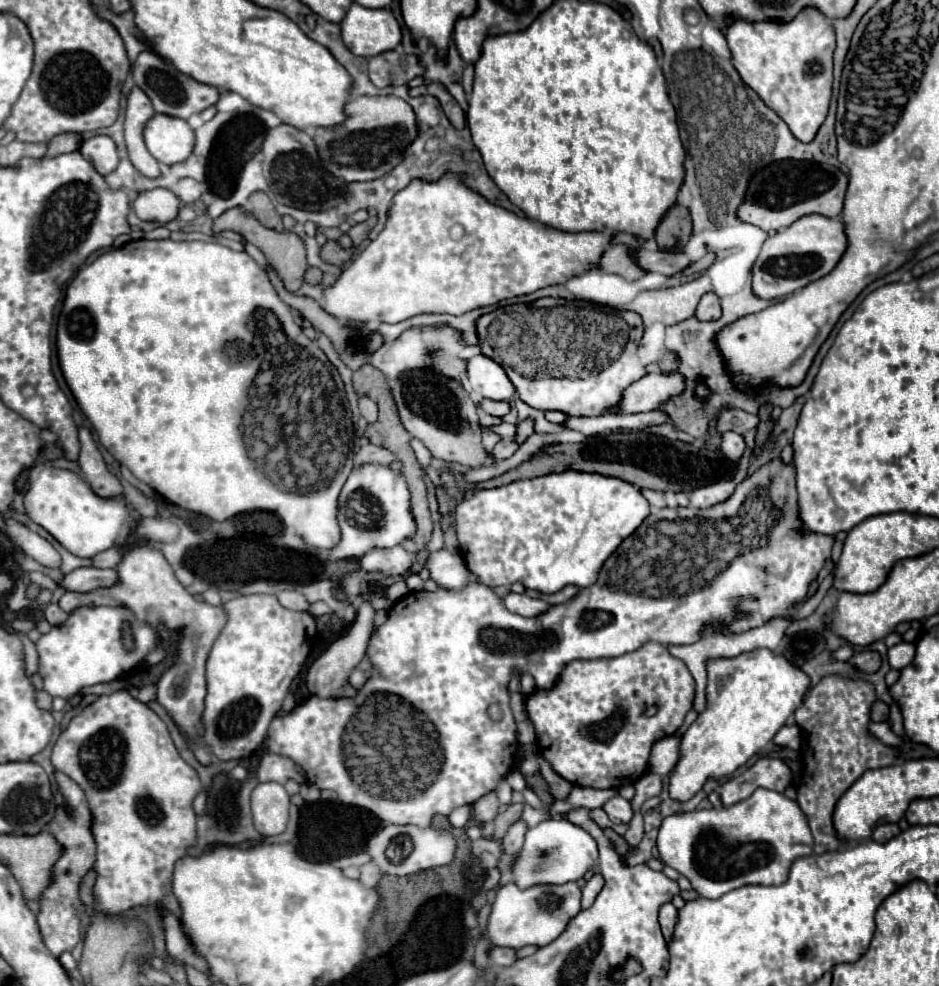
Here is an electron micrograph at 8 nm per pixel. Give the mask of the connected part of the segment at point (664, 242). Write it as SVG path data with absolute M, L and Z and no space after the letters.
M680 203L670 207L666 215L660 219L656 227L656 241L660 249L674 251L680 247L680 243L688 243L692 231L692 219L688 209L682 209Z

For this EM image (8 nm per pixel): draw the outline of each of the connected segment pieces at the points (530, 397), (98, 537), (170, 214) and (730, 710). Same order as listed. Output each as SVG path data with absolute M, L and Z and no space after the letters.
M550 297L538 299L532 305L506 305L478 319L482 353L504 367L520 399L540 411L562 411L572 417L598 417L618 411L624 389L648 373L638 361L638 345L642 335L644 323L634 311Z
M52 465L44 467L30 483L30 491L24 495L24 507L34 523L42 525L76 557L94 557L110 549L132 517L132 511L124 501L100 497L80 475Z
M168 189L144 191L134 201L134 211L142 221L156 221L164 225L178 217L180 199Z
M754 649L730 659L708 659L706 669L710 685L706 685L706 709L684 733L682 757L670 779L670 797L678 801L696 795L708 777L732 775L754 753L762 751L804 703L810 689L810 677L782 653L770 649Z

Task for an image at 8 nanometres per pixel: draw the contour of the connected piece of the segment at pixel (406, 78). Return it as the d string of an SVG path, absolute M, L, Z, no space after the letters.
M388 51L376 57L370 57L368 63L370 81L376 87L388 87L388 85L406 85L414 77L424 73L424 67L420 65L420 59L416 55L410 55L410 63L406 55L400 55L396 51Z

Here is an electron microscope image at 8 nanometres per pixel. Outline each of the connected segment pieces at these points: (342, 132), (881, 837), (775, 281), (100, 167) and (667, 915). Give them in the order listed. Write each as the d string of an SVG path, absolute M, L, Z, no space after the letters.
M396 95L350 99L346 115L348 119L344 123L314 131L322 167L346 183L374 181L388 175L404 159L406 147L412 145L420 133L412 105Z
M884 823L884 825L878 825L878 827L874 829L872 839L878 841L878 843L884 843L884 841L896 837L898 833L900 833L900 827L898 827L896 823Z
M806 215L770 235L754 263L754 293L762 299L782 299L794 291L810 285L816 279L828 275L848 247L842 219L830 219L824 215Z
M98 135L98 137L82 141L80 153L94 165L94 169L100 175L112 173L120 161L118 151L116 151L116 143L106 135Z
M664 903L658 911L658 921L660 921L660 929L662 929L662 935L666 941L670 941L676 919L678 919L678 909L672 903Z

